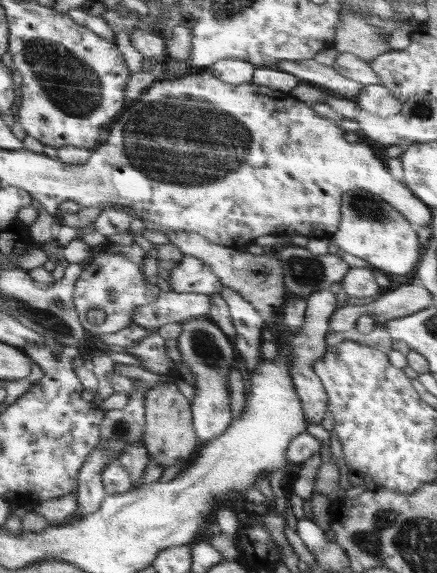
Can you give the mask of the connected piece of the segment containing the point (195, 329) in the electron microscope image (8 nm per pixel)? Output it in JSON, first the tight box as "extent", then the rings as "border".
{"extent":[176,316,239,443],"border":[[[207,316],[188,318],[180,322],[181,332],[176,338],[178,350],[194,376],[194,399],[191,402],[194,434],[198,443],[222,435],[232,425],[231,399],[226,395],[226,382],[233,365],[239,363],[234,344],[229,337]]]}

